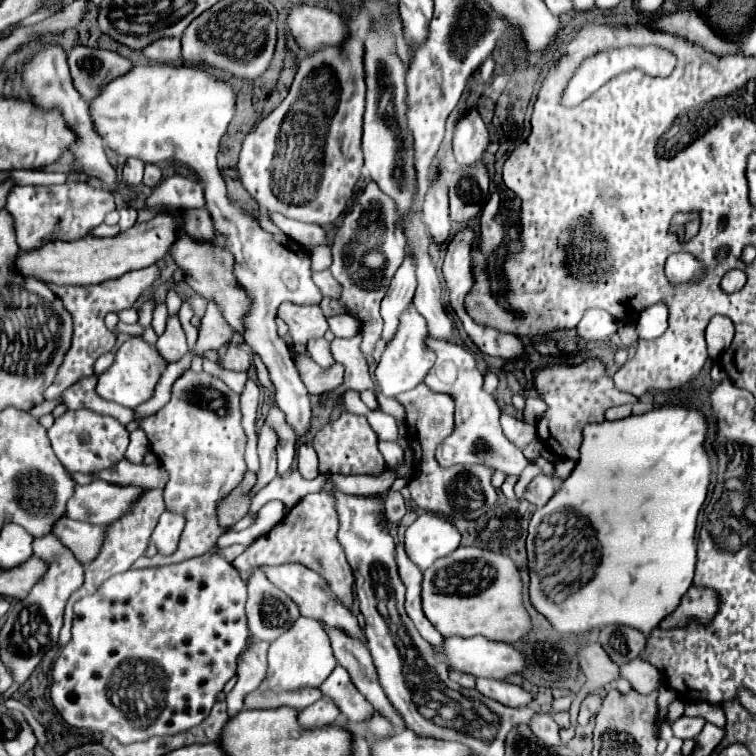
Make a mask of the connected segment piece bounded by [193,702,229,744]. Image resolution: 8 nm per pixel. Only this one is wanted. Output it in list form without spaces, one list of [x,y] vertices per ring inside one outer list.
[[[217,702],[209,714],[209,718],[205,718],[199,726],[193,728],[195,736],[197,736],[197,744],[205,744],[205,742],[215,742],[219,738],[219,732],[223,728],[223,724],[229,720],[227,716],[227,706],[225,702]]]

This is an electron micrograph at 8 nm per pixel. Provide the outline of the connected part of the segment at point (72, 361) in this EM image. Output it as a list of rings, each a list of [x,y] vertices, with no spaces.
[[[147,266],[147,268],[127,272],[127,274],[117,279],[107,280],[107,282],[101,282],[101,284],[93,284],[93,286],[49,286],[63,300],[65,308],[71,312],[75,332],[73,332],[73,344],[71,344],[69,352],[65,354],[63,366],[59,368],[55,382],[45,390],[47,400],[57,398],[61,392],[71,388],[77,380],[87,378],[87,376],[93,374],[95,360],[99,356],[111,352],[113,346],[115,346],[115,336],[103,324],[105,314],[131,308],[135,304],[135,300],[153,286],[157,276],[159,276],[159,268],[157,266]]]

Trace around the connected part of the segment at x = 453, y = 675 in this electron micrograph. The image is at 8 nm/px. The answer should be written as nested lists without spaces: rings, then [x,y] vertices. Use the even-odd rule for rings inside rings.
[[[451,670],[451,672],[449,672],[449,678],[451,678],[453,682],[457,682],[459,686],[463,686],[463,688],[475,688],[475,678],[469,676],[469,674],[459,674],[459,672]]]

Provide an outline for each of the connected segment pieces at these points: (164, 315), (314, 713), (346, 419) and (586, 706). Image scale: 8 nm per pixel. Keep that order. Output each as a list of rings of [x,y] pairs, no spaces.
[[[159,302],[155,306],[155,310],[153,310],[153,322],[151,322],[151,326],[153,326],[153,330],[157,334],[163,334],[168,316],[167,306],[163,302]]]
[[[321,698],[319,702],[307,706],[305,710],[299,712],[299,722],[301,722],[301,728],[323,728],[323,726],[329,726],[333,722],[337,722],[341,718],[341,712],[339,708],[329,700],[329,698]]]
[[[341,414],[339,420],[325,424],[313,438],[313,448],[319,454],[319,470],[334,473],[381,474],[383,456],[377,448],[377,436],[365,416]]]
[[[587,696],[587,698],[581,702],[577,722],[579,722],[581,726],[585,726],[585,724],[589,722],[589,718],[599,712],[599,708],[601,708],[601,696]]]

